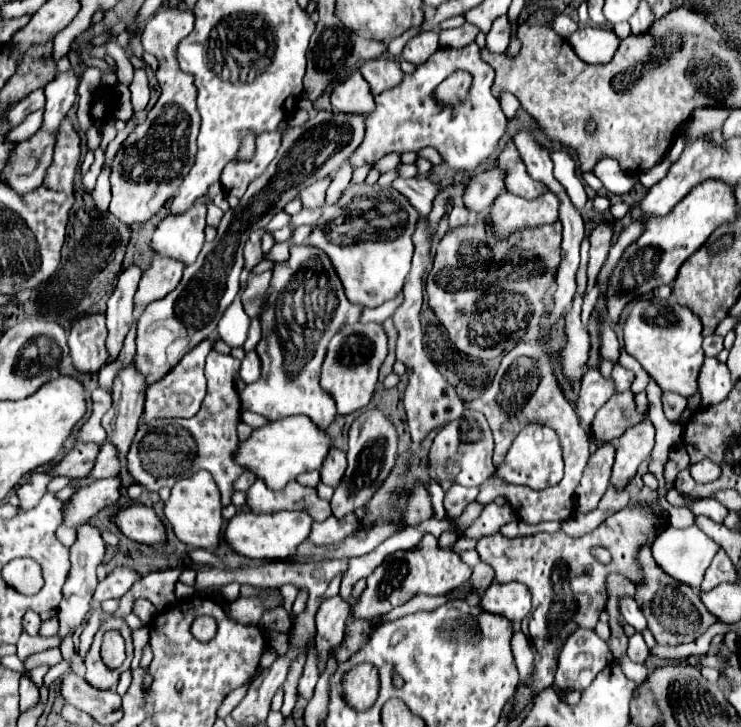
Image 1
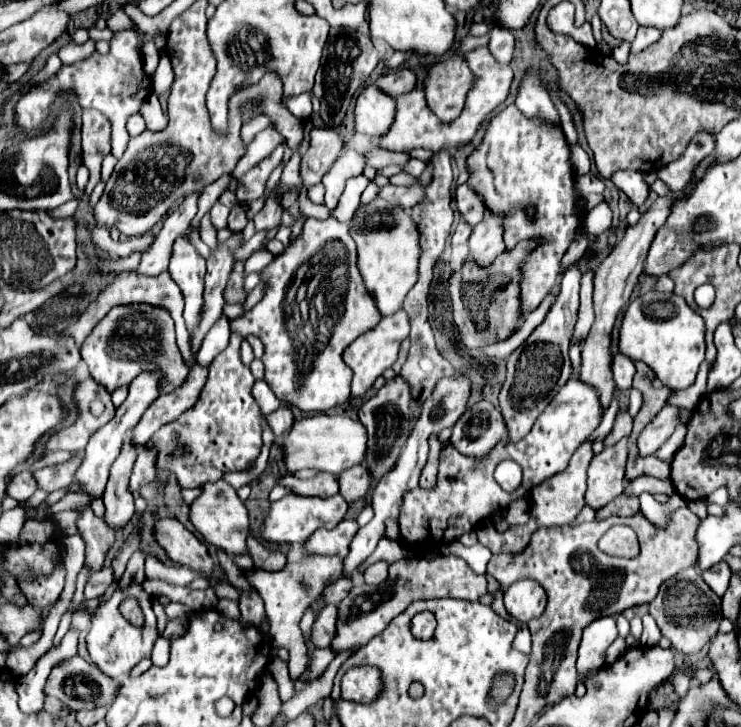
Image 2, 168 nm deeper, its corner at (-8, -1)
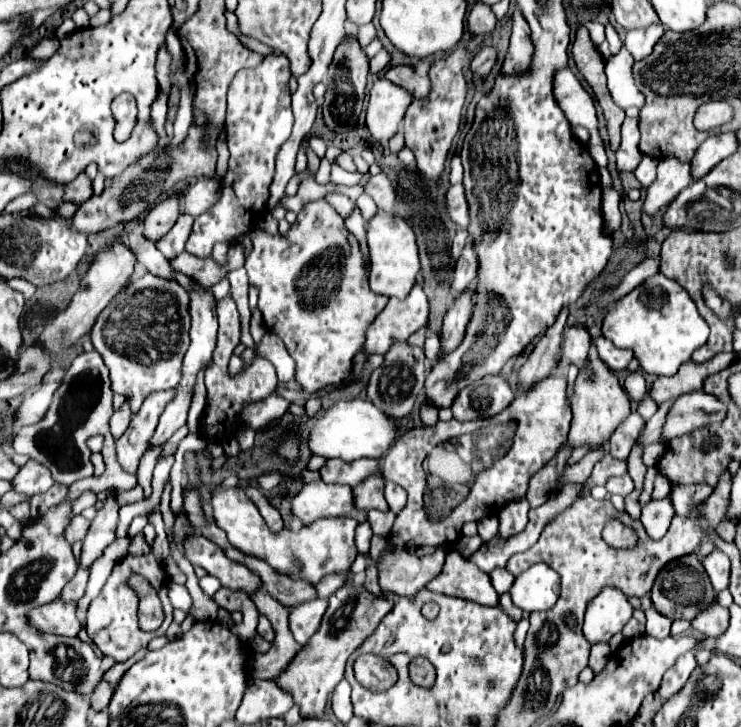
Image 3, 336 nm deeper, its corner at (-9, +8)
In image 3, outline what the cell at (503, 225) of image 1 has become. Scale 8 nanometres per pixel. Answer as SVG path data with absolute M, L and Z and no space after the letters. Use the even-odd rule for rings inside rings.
M468 242L456 262L456 276L452 282L454 296L460 296L466 288L470 288L476 274L478 274L478 254L474 250L474 244Z

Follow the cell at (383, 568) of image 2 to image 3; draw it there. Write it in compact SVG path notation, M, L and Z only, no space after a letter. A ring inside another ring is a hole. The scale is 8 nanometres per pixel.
M374 536L372 546L370 546L370 558L378 560L386 552L386 548L388 548L388 540L382 538L382 536Z

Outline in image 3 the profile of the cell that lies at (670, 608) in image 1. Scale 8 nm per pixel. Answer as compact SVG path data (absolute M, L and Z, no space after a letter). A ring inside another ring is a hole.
M696 554L682 556L682 560L672 560L670 564L666 564L666 568L658 574L658 580L654 582L650 596L652 596L654 608L662 616L670 620L688 620L688 622L692 622L698 616L698 612L704 612L716 602L716 592Z

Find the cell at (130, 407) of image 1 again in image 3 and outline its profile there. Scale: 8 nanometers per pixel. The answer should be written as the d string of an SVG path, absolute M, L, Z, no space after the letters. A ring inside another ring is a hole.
M112 490L104 502L104 506L98 510L96 518L90 524L90 530L86 538L82 540L82 558L80 566L90 568L92 562L102 554L102 550L116 540L116 524L118 524L118 510L120 504L116 502L118 490Z

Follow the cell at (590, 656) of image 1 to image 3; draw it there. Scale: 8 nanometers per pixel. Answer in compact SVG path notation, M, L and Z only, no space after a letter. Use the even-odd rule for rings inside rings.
M604 588L586 608L584 636L590 644L608 642L633 617L634 609L618 588Z

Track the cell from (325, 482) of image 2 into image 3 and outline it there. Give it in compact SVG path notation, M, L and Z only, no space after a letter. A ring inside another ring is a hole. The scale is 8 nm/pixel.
M328 460L322 468L320 468L320 478L326 484L358 484L362 482L366 476L370 474L378 474L378 460L352 460L352 462L344 462L344 460Z

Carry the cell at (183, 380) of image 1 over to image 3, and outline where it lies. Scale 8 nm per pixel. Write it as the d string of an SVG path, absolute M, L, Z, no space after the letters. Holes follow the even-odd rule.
M174 388L172 390L158 390L152 392L142 408L138 410L136 416L132 416L132 422L128 426L128 430L116 440L116 456L118 462L122 464L124 470L128 470L130 474L136 472L138 462L142 458L142 454L148 448L148 440L154 434L154 428L158 424L160 414L164 412L166 404L176 396Z

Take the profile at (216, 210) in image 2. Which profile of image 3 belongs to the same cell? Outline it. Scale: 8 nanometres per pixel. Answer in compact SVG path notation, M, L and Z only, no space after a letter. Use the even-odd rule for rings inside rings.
M198 180L184 196L184 210L192 216L200 216L210 210L220 198L220 184L214 180Z

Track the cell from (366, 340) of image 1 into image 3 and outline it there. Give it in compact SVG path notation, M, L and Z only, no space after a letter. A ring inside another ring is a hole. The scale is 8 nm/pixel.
M414 286L404 300L394 300L374 318L364 338L364 354L386 354L394 342L404 342L428 320L428 300L420 286Z

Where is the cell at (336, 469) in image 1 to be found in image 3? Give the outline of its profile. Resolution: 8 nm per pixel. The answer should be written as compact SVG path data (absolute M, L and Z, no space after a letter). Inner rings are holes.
M372 474L366 480L362 480L360 484L352 486L352 494L354 494L354 506L358 510L388 510L388 504L384 500L384 478L380 474Z

